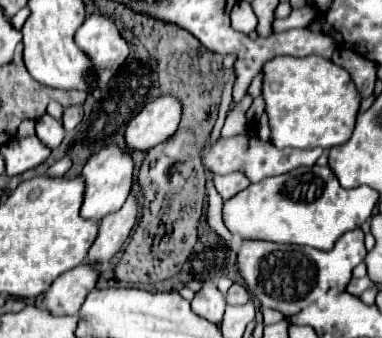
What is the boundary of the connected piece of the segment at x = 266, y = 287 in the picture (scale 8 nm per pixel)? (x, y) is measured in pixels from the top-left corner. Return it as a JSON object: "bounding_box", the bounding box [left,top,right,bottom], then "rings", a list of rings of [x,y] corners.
{"bounding_box":[237,229,365,317],"rings":[[[353,229],[343,233],[331,251],[319,251],[307,245],[281,245],[271,241],[243,241],[237,253],[237,271],[247,283],[247,289],[259,299],[261,307],[277,309],[285,317],[303,309],[303,297],[319,297],[329,289],[345,291],[351,281],[351,271],[365,259],[363,231]]]}

